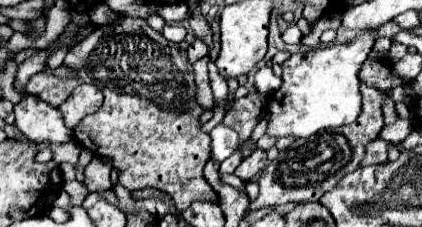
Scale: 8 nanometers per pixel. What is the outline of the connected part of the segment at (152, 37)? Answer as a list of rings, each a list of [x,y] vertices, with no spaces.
[[[125,17],[121,21],[99,25],[91,31],[83,41],[79,41],[63,59],[63,65],[75,71],[73,77],[57,77],[53,73],[35,73],[31,81],[25,85],[25,91],[41,97],[49,105],[61,105],[71,91],[81,83],[91,83],[103,93],[103,107],[93,115],[87,115],[75,127],[75,141],[91,149],[93,153],[101,153],[103,157],[113,159],[113,167],[117,169],[119,183],[129,191],[139,191],[145,187],[159,189],[167,193],[179,211],[185,211],[193,199],[209,199],[217,201],[217,193],[203,179],[203,167],[211,157],[211,137],[199,127],[199,115],[203,109],[195,103],[195,81],[193,67],[187,61],[185,49],[169,43],[161,33],[153,31],[145,19]]]

